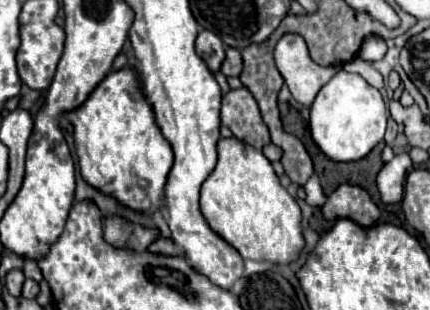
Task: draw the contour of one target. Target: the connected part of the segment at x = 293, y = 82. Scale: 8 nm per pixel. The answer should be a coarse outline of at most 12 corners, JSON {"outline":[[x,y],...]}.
{"outline":[[284,34],[274,60],[292,96],[310,106],[340,70],[312,62],[300,34]]}

